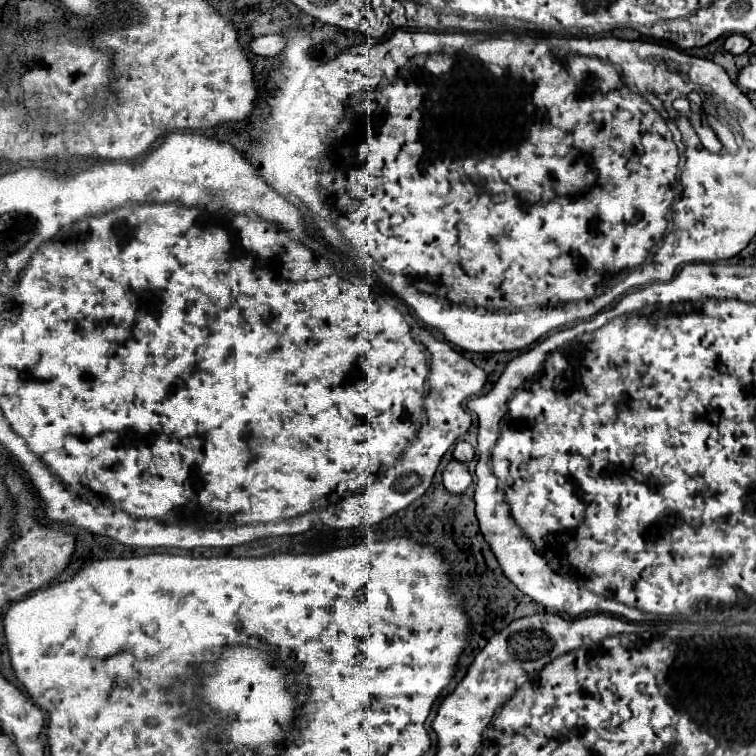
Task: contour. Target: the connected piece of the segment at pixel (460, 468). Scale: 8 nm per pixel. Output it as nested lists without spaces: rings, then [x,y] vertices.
[[[452,460],[444,470],[444,486],[450,494],[462,494],[472,484],[472,476],[464,462]]]

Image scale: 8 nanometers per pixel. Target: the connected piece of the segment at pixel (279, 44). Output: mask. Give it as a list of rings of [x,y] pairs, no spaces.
[[[260,36],[254,38],[250,44],[250,50],[258,56],[276,56],[284,48],[282,36]]]

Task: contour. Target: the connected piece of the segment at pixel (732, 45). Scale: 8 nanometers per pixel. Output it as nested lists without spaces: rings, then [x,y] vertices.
[[[730,34],[724,42],[724,48],[730,52],[730,54],[744,54],[750,46],[750,40],[744,36],[744,34]]]

